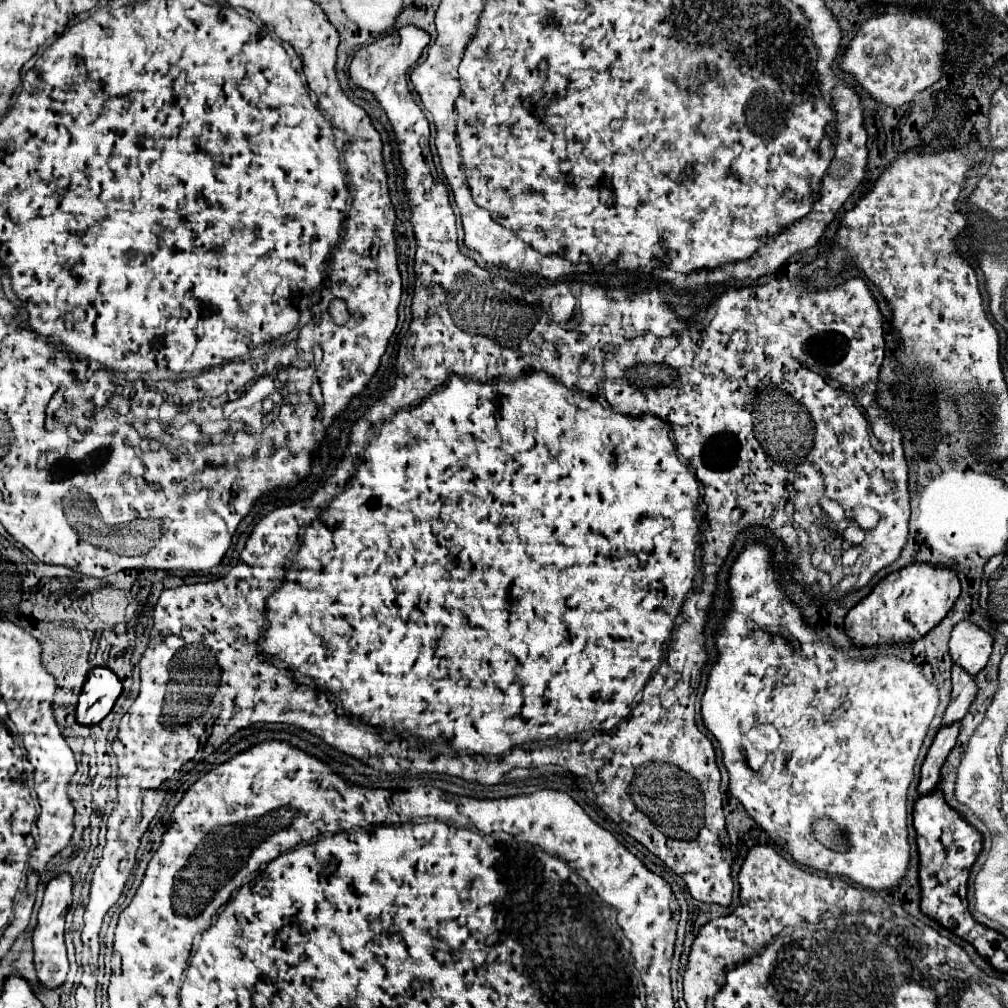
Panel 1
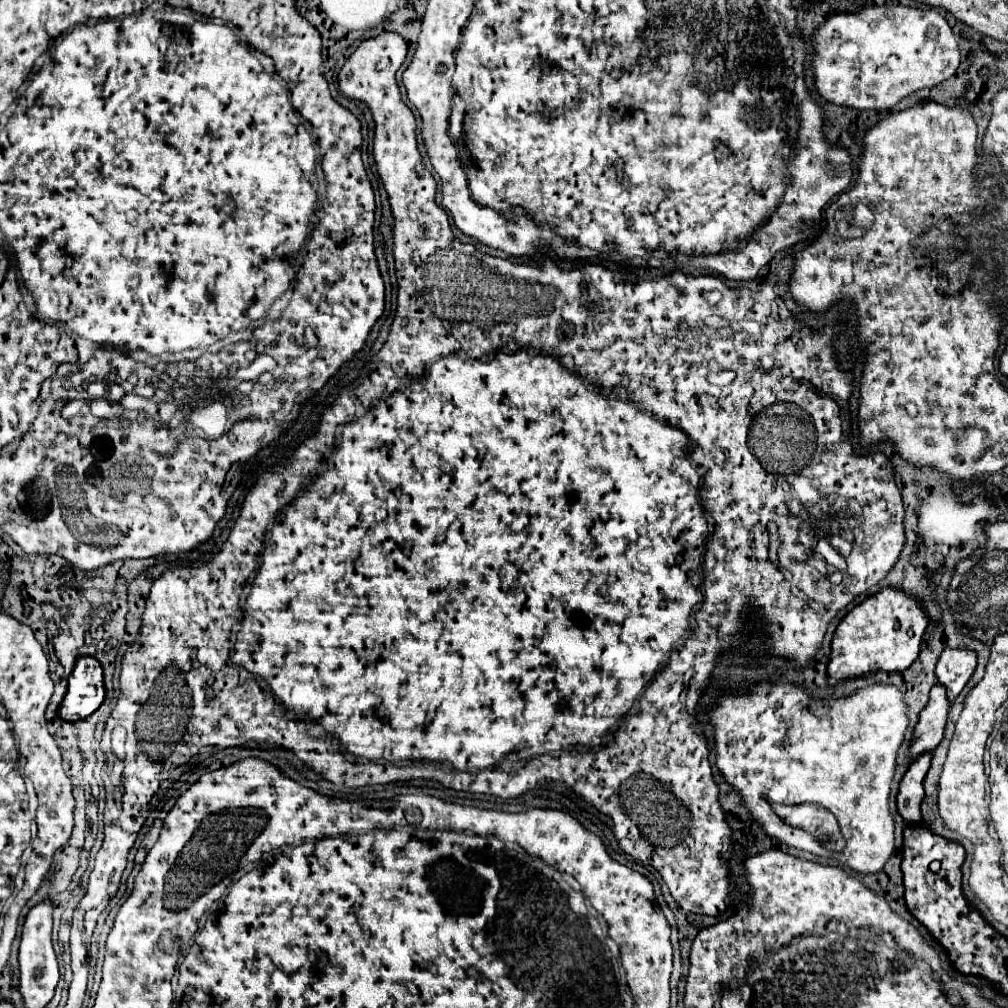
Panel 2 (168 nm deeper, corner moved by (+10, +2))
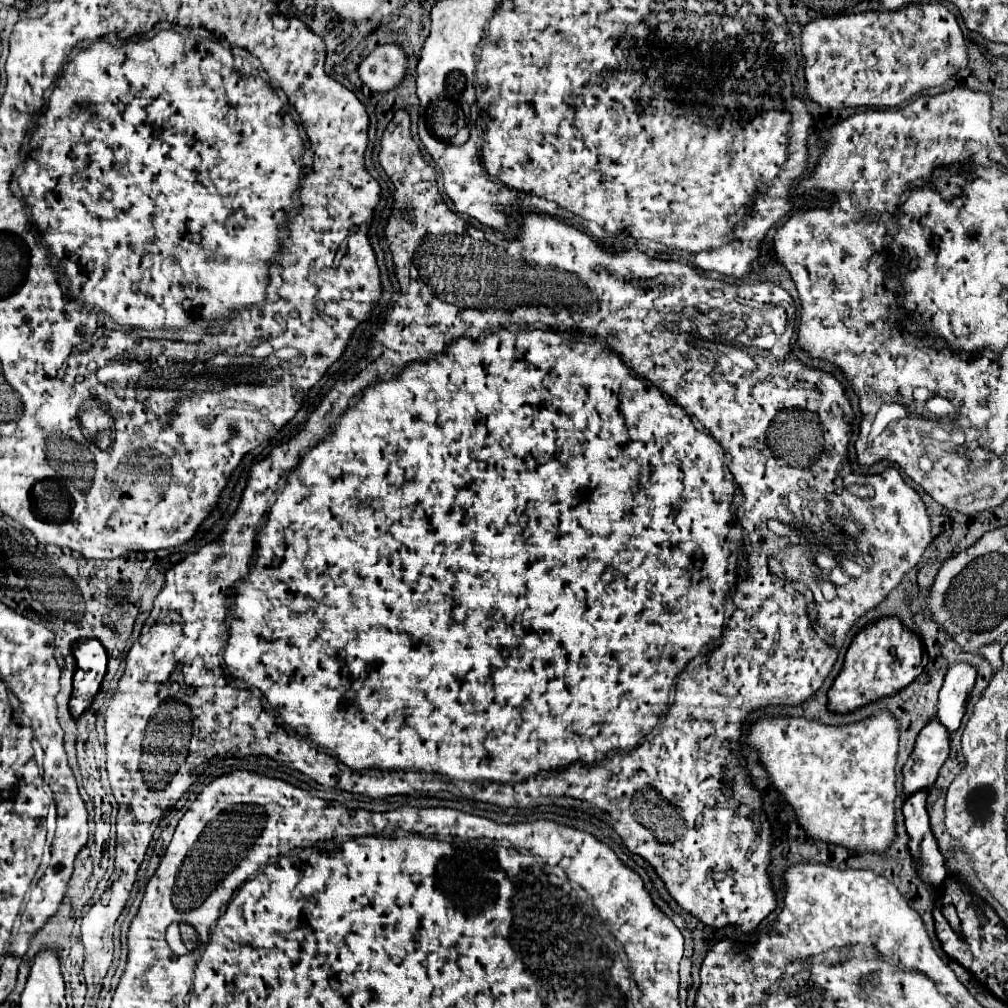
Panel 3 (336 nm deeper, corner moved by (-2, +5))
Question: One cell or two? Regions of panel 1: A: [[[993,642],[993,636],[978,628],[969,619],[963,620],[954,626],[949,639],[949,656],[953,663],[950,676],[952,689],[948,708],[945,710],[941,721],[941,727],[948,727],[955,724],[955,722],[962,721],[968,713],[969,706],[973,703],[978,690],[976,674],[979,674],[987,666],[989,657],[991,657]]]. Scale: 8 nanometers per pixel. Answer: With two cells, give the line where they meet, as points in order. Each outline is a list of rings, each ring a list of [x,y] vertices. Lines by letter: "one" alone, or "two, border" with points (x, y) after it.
A: two, border (953, 664), (956, 663), (975, 677)

